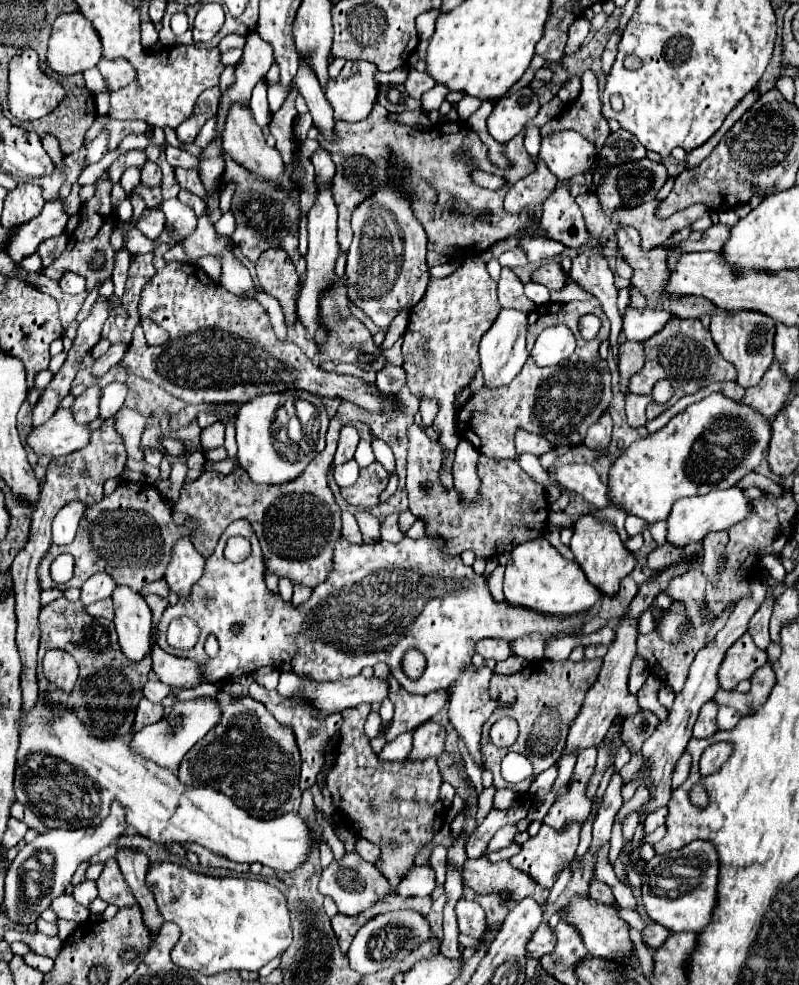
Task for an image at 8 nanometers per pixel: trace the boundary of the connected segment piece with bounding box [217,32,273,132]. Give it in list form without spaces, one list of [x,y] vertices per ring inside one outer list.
[[[251,32],[247,34],[247,44],[243,48],[243,56],[241,56],[241,66],[237,66],[237,80],[235,84],[229,88],[227,94],[223,94],[221,98],[221,106],[219,106],[219,132],[223,130],[225,124],[225,116],[229,110],[231,102],[249,102],[251,98],[251,90],[255,88],[255,84],[265,78],[267,70],[273,64],[273,50],[267,42],[263,42],[259,38],[259,34]]]

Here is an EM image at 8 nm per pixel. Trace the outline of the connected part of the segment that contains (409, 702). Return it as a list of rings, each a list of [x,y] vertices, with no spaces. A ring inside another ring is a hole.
[[[385,664],[375,666],[375,676],[387,680],[389,684],[389,700],[395,706],[393,720],[385,732],[385,740],[391,742],[403,732],[413,732],[423,722],[431,720],[433,714],[437,714],[447,704],[447,690],[437,690],[425,696],[409,694],[403,690],[395,678],[389,676],[389,668]]]

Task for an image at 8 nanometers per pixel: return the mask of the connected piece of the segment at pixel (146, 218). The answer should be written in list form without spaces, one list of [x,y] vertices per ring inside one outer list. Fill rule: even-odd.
[[[161,208],[155,210],[143,210],[141,218],[137,220],[137,228],[141,230],[141,234],[145,234],[149,240],[157,240],[161,236],[161,232],[165,230],[165,218]]]

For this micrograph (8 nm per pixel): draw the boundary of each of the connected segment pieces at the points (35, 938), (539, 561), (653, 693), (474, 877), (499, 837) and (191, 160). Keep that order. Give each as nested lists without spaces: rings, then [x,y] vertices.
[[[7,930],[5,932],[5,940],[9,944],[15,942],[15,940],[23,940],[25,944],[31,946],[31,950],[35,954],[43,954],[43,956],[51,956],[51,958],[55,958],[55,954],[59,954],[59,950],[61,950],[61,940],[57,936],[45,936],[41,932],[37,932],[37,934],[25,932],[23,934],[23,932],[17,932],[17,930]]]
[[[547,538],[519,544],[511,552],[511,558],[505,566],[503,592],[505,592],[507,604],[535,610],[537,614],[555,616],[555,618],[567,618],[567,616],[581,614],[593,608],[601,598],[601,592],[591,582],[587,582],[579,564],[565,560],[549,544]]]
[[[649,676],[637,694],[637,702],[639,702],[639,708],[651,710],[653,714],[657,714],[663,720],[667,716],[667,710],[657,702],[657,690],[659,690],[659,680],[655,676]]]
[[[477,858],[477,860],[467,860],[463,866],[461,866],[461,878],[463,878],[463,884],[467,888],[471,888],[475,894],[511,894],[511,902],[521,902],[523,898],[535,898],[535,902],[539,902],[539,906],[545,906],[547,898],[549,898],[549,890],[543,890],[539,884],[535,884],[527,874],[515,870],[507,860],[503,862],[487,862],[487,858]]]
[[[503,826],[495,836],[493,840],[489,842],[487,846],[487,852],[493,852],[493,850],[501,850],[505,846],[509,846],[513,842],[513,836],[517,834],[517,826]]]
[[[167,144],[167,162],[173,168],[191,168],[191,170],[199,168],[199,160],[195,156],[191,156],[181,148],[173,148],[169,144]]]

